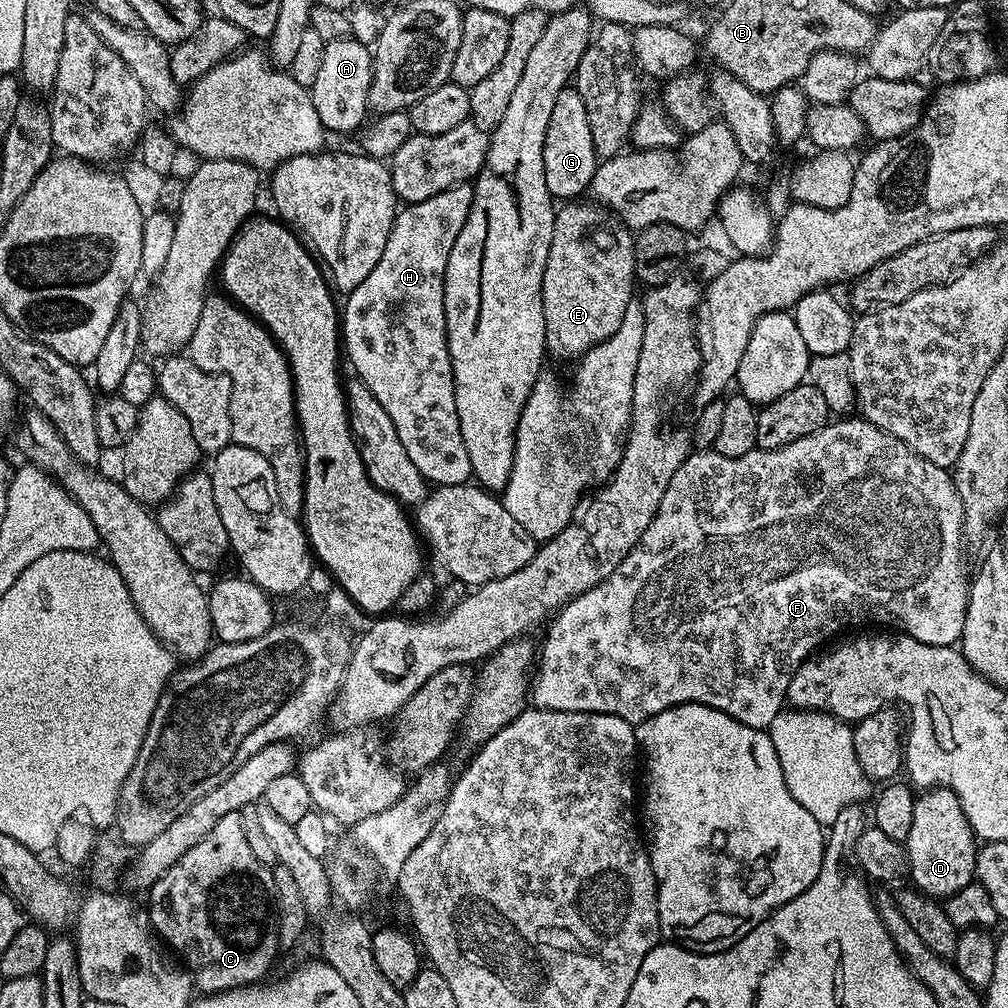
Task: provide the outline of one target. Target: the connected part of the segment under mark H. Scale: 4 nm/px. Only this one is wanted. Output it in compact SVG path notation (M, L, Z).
M471 183L455 184L453 188L442 190L442 194L434 194L434 198L426 198L417 204L409 204L401 207L396 213L396 221L390 230L390 238L386 242L386 250L382 250L382 258L370 274L366 274L366 282L358 286L352 292L347 293L345 304L342 304L342 348L348 351L348 360L352 363L355 375L378 398L382 410L390 414L390 422L394 422L394 430L398 430L398 438L402 438L402 446L406 446L406 454L410 454L410 462L418 466L418 470L424 475L425 481L433 485L441 484L467 484L473 479L470 466L470 454L466 454L466 442L462 438L462 426L458 422L458 410L456 409L456 391L454 390L454 374L452 363L448 353L448 331L446 330L446 314L444 313L444 275L446 274L446 262L450 258L450 250L454 250L454 242L470 214L472 205Z

